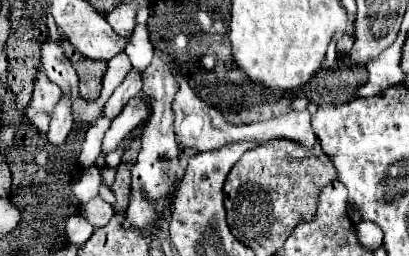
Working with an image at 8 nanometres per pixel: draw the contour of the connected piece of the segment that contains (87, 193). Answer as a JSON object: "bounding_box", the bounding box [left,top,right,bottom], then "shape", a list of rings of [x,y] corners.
{"bounding_box":[72,165,100,206],"shape":[[[93,165],[89,169],[82,169],[82,176],[80,176],[80,180],[76,184],[73,184],[72,191],[82,206],[99,194],[100,185],[100,170]]]}

